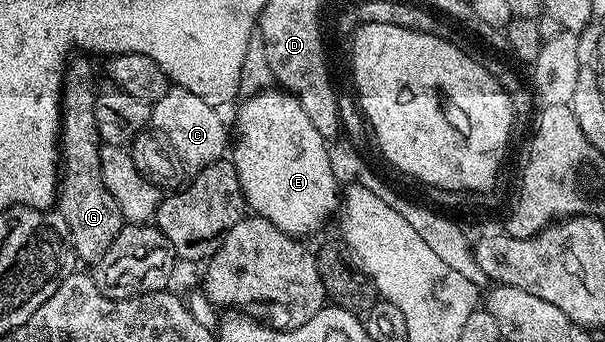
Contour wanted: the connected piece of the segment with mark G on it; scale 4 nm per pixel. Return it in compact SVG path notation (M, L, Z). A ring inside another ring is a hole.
M73 57L66 62L65 65L65 78L61 84L61 133L59 136L59 194L55 204L56 210L61 212L61 216L67 221L67 229L71 229L71 245L75 249L78 260L82 264L89 263L88 265L95 265L98 261L107 254L107 252L114 250L117 239L117 234L120 233L121 227L123 228L123 220L119 213L119 205L115 205L115 197L111 197L111 193L107 193L107 187L103 185L101 177L101 149L102 141L97 132L95 125L95 97L97 96L99 87L98 84L93 84L93 67L88 63L90 60L85 57Z

